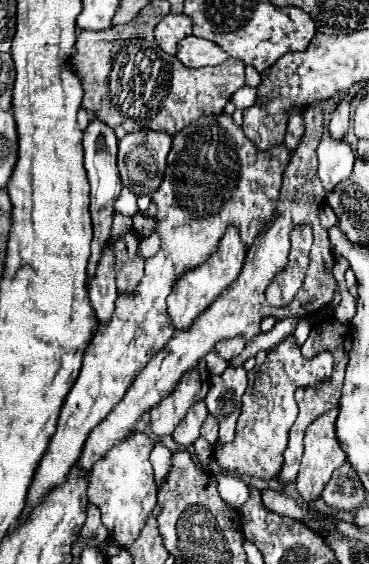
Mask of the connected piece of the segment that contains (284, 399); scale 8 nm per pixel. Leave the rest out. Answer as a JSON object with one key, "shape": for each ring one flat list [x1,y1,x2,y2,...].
{"shape":[[288,336,270,350,258,352,256,366,248,372,248,388,242,396,242,412,236,424,236,436,224,446,214,446,214,460,230,474,274,480,284,464,282,452,288,444,288,430,298,414,298,406,294,400,296,388,328,380,328,376,332,374,332,366,332,352,320,352,314,358,304,358,294,336]]}

